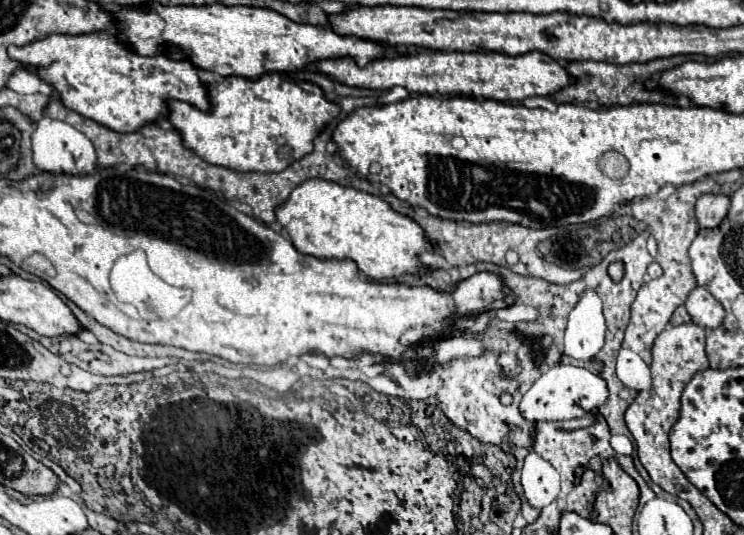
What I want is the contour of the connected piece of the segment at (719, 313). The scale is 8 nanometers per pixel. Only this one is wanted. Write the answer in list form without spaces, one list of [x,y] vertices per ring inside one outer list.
[[[696,287],[684,305],[692,317],[692,323],[704,329],[716,329],[724,321],[724,307],[704,287]]]

